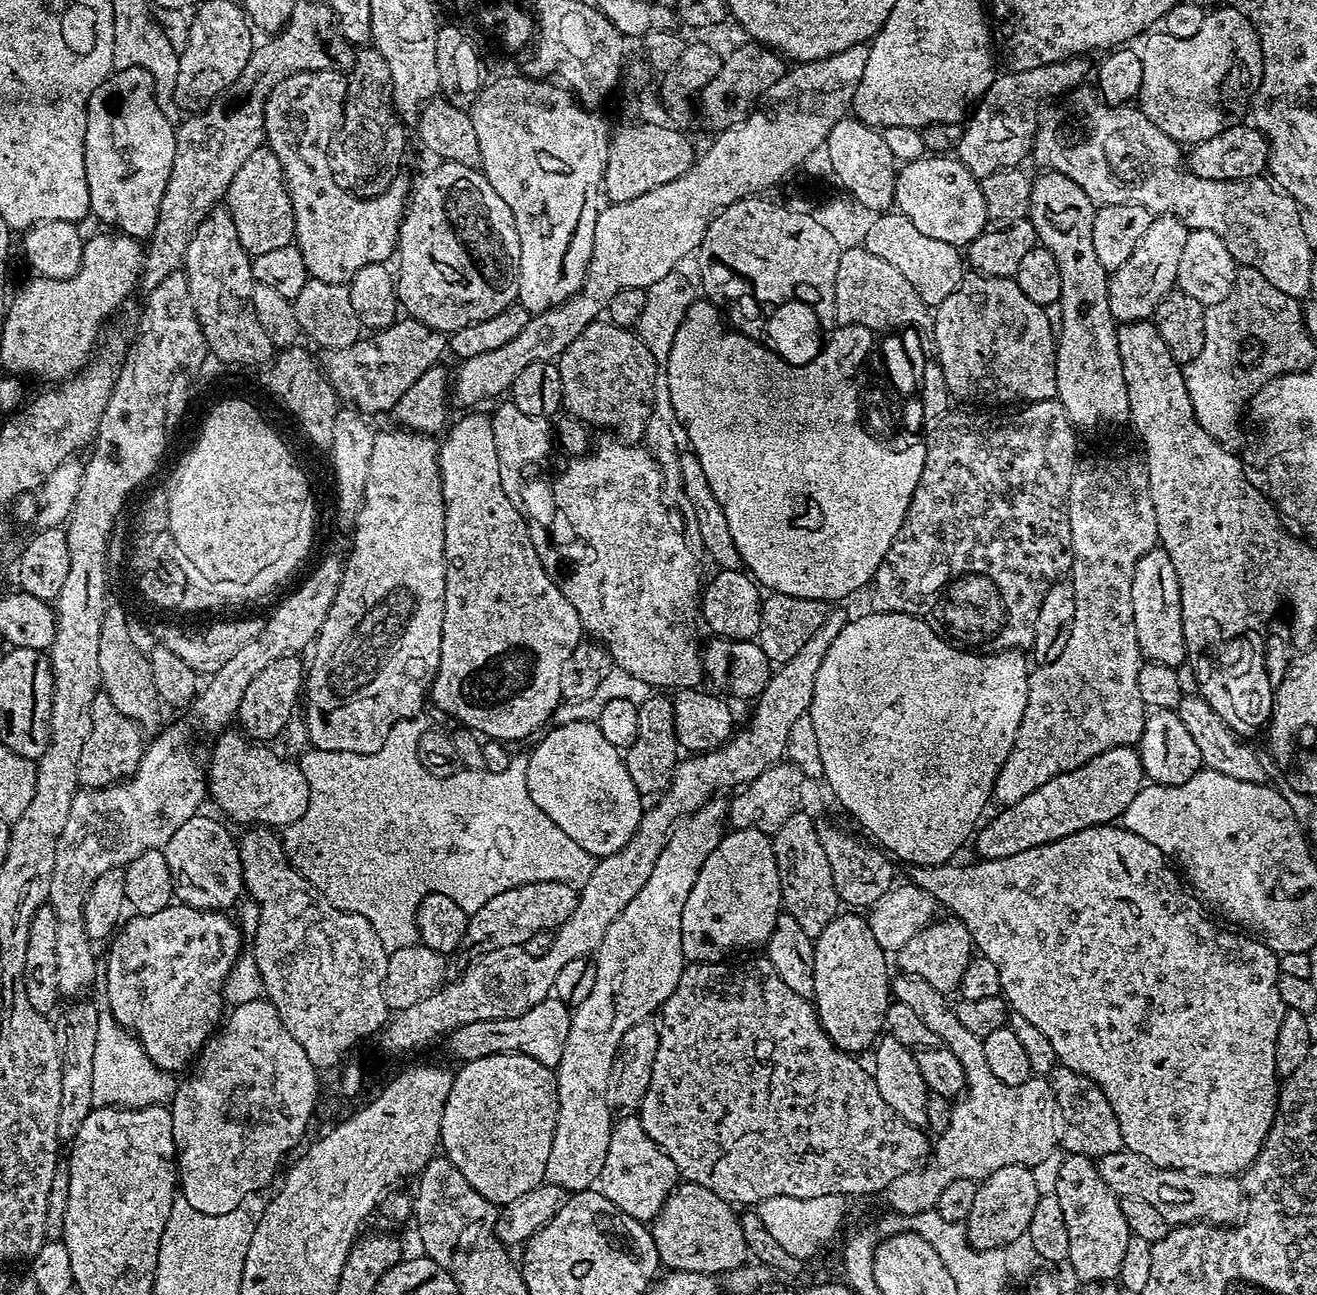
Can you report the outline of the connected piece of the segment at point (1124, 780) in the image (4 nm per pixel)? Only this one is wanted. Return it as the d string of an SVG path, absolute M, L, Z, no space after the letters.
M1135 747L1106 750L1082 766L1050 778L1046 786L1034 790L1034 794L1026 794L1022 802L1001 807L1000 813L975 833L975 855L982 860L1010 858L1010 854L1022 854L1022 850L1066 838L1078 830L1119 821L1126 806L1134 802L1134 794L1138 794L1145 784L1144 767Z

